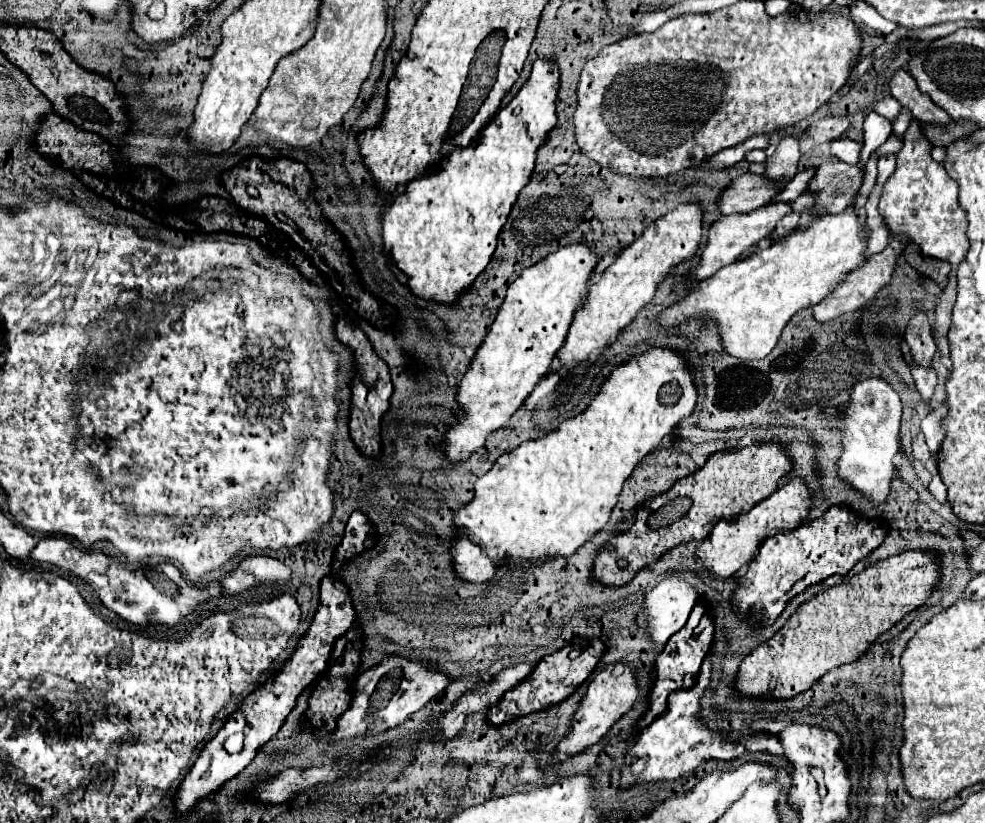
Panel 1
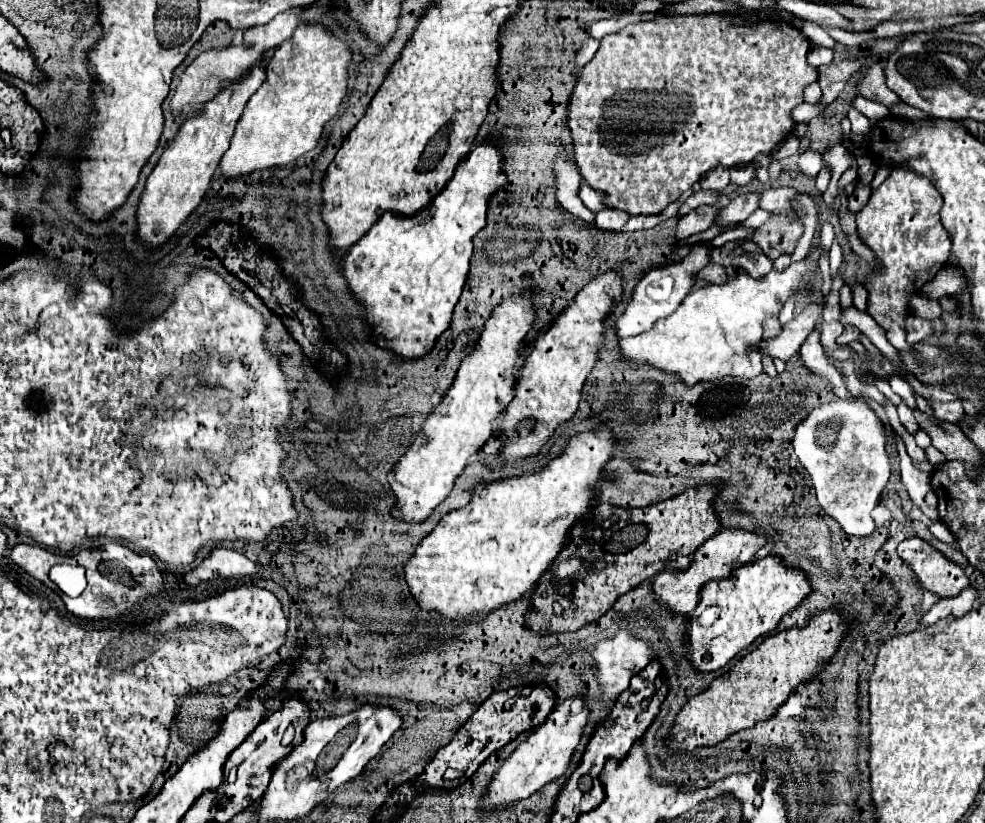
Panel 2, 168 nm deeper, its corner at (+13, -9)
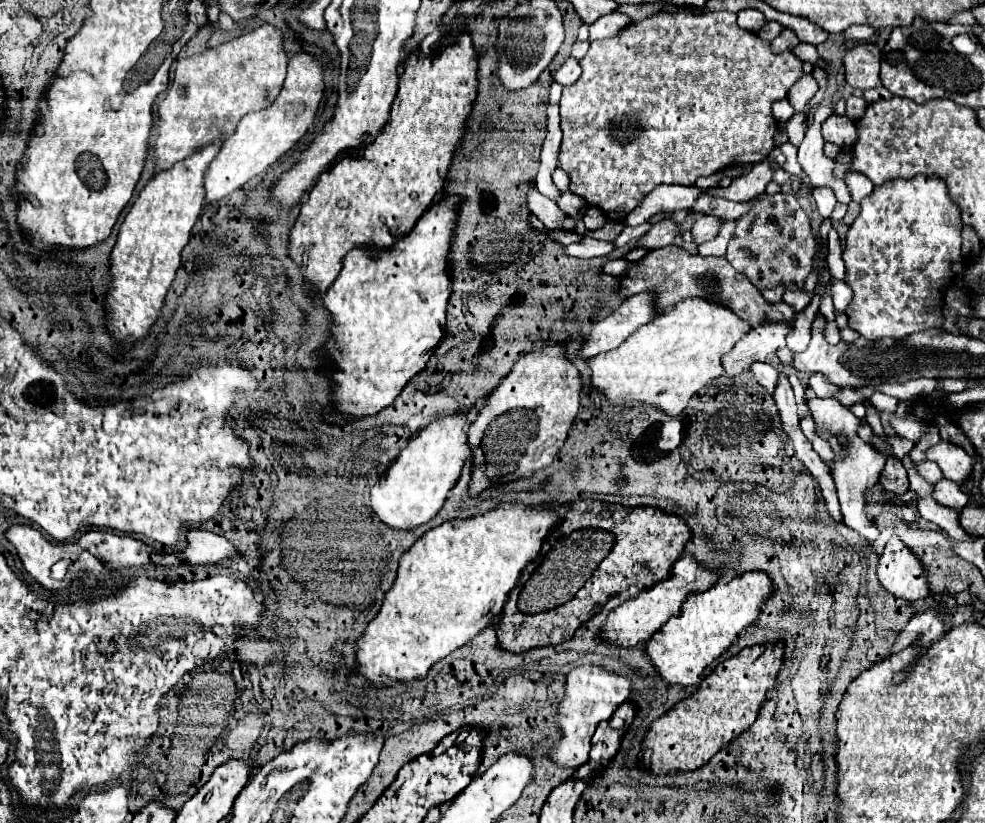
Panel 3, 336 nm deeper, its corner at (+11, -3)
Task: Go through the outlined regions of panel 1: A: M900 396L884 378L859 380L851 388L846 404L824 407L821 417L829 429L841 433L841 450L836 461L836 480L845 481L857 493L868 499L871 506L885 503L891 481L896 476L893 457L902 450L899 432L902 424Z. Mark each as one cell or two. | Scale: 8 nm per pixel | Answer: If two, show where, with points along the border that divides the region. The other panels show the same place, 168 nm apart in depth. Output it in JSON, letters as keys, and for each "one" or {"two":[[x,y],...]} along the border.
{"A":"one"}

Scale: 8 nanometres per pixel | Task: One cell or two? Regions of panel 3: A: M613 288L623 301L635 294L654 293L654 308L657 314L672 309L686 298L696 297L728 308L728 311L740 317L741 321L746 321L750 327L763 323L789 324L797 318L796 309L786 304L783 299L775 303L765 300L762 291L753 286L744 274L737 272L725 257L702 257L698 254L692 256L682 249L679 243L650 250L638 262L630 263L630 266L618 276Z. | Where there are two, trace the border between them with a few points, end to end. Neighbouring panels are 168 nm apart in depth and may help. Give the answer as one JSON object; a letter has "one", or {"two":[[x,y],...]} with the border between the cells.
{"A":"one"}

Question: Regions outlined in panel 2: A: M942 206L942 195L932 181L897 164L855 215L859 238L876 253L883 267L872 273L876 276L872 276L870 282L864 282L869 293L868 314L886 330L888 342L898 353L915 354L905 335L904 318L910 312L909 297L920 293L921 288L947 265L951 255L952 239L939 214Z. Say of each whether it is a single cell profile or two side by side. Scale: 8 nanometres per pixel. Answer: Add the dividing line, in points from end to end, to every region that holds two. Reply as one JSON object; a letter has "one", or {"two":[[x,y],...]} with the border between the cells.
{"A":"one"}

